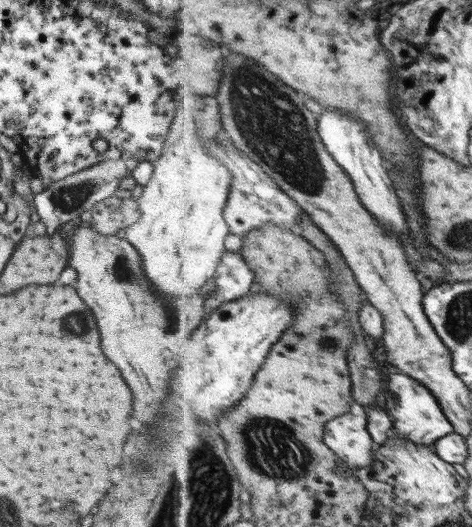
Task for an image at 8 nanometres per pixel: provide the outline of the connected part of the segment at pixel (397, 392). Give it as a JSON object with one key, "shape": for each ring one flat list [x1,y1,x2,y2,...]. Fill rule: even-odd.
{"shape":[[391,373,389,375,389,393,387,395,389,413,395,418,395,430,414,443,436,444,439,439,456,432,455,425,447,416,443,405,428,386,408,374]]}

